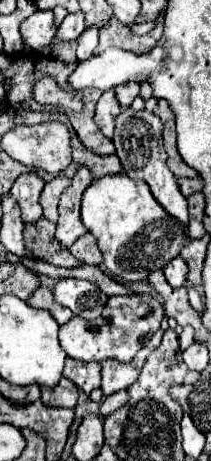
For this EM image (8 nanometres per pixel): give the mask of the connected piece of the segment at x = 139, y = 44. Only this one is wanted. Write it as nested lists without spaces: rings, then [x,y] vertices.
[[[112,18],[110,22],[100,29],[99,42],[94,50],[94,54],[101,54],[106,48],[110,48],[110,46],[132,50],[136,54],[146,54],[146,50],[150,50],[152,46],[156,46],[156,42],[160,40],[162,32],[164,32],[164,24],[162,24],[160,18],[156,20],[154,30],[148,32],[148,34],[144,34],[144,36],[132,34],[128,26],[122,26],[116,18]]]

